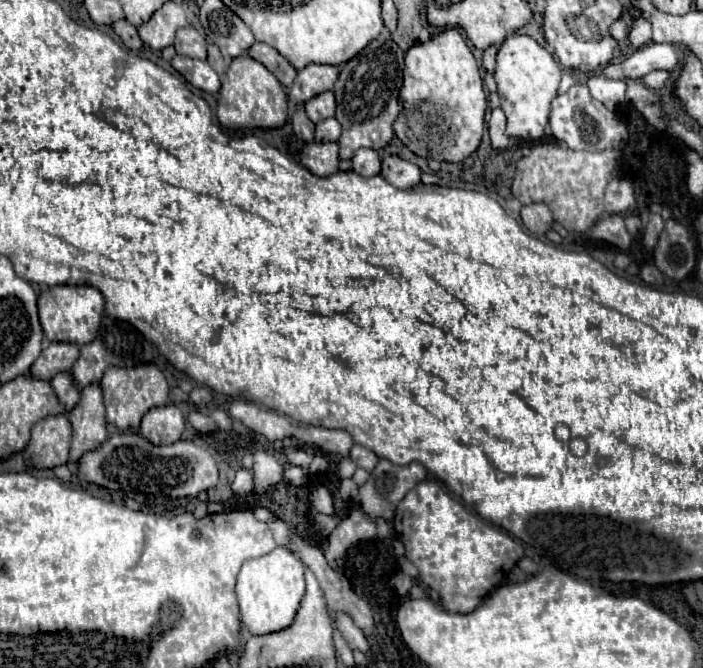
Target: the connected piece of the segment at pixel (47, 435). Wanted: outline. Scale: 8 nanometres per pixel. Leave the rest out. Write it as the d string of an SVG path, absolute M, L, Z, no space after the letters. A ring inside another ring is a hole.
M65 414L47 416L31 428L31 440L25 448L25 460L35 468L53 468L59 464L69 464L73 428Z

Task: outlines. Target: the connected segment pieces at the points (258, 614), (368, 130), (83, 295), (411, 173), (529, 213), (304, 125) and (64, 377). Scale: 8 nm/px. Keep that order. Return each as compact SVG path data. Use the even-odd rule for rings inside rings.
M275 548L267 556L247 560L239 570L237 598L241 622L255 636L289 628L297 616L303 596L305 596L303 562L299 562L287 548Z
M373 40L355 58L341 66L339 80L333 94L337 98L337 114L343 132L339 138L339 158L351 160L359 148L379 150L393 138L393 122L401 112L399 88L403 82L403 56L405 52L393 42Z
M53 286L39 294L39 320L43 326L43 334L49 342L71 342L71 344L87 344L97 336L101 318L103 318L105 300L99 290L93 286Z
M385 156L381 166L381 176L391 182L395 188L411 188L419 184L421 172L415 164L399 158L399 156Z
M545 204L523 206L521 220L523 220L525 228L531 230L533 234L545 234L553 224L553 216L551 216L551 212L549 212L549 208Z
M297 108L295 114L291 116L291 126L293 126L293 132L297 138L305 140L305 142L311 142L313 140L313 132L315 132L315 124L307 118L305 110L303 108Z
M59 372L53 380L51 386L55 388L55 394L59 396L59 400L65 404L67 410L71 410L77 404L79 398L79 386L73 380L73 376L69 372Z

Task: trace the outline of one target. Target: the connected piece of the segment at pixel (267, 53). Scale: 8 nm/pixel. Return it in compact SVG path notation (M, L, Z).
M255 42L255 46L251 46L251 50L247 50L247 54L253 60L261 62L285 88L291 88L293 86L293 80L295 80L297 70L275 48L271 48L271 46L263 44L263 42Z

